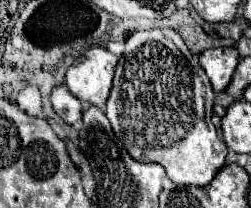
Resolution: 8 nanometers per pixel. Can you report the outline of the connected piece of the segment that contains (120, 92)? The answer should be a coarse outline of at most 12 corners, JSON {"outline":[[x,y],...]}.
{"outline":[[177,31],[129,35],[107,109],[135,161],[209,185],[227,145]]}

